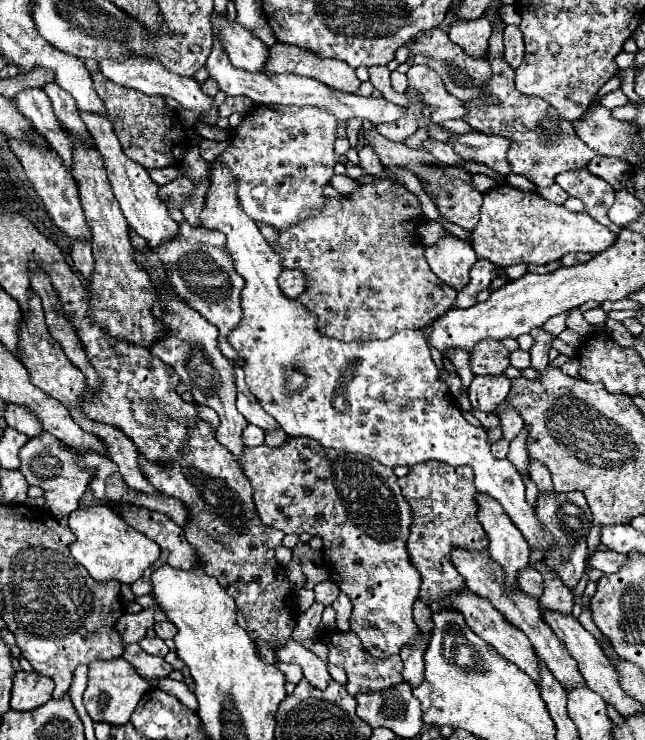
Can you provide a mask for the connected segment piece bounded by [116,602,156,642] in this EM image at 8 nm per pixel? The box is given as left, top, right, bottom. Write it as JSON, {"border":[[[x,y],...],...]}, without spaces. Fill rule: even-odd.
{"border":[[[156,602],[152,606],[142,608],[138,614],[122,614],[116,622],[116,630],[124,642],[138,642],[150,626],[154,626],[154,612]]]}

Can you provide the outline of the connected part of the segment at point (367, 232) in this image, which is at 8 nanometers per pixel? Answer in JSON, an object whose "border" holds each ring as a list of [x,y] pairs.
{"border":[[[374,178],[368,184],[360,184],[354,188],[352,194],[348,196],[338,196],[338,198],[324,198],[324,206],[320,208],[320,214],[304,218],[302,222],[290,226],[288,230],[284,230],[282,234],[278,232],[278,240],[272,244],[272,250],[282,258],[282,264],[286,268],[298,268],[300,272],[304,272],[304,276],[308,278],[306,290],[294,298],[296,302],[308,306],[308,310],[318,318],[316,322],[316,330],[326,336],[326,338],[336,338],[342,342],[352,342],[352,340],[384,340],[390,338],[392,334],[404,330],[404,328],[424,328],[426,324],[434,322],[438,316],[442,316],[446,310],[452,308],[454,300],[456,300],[456,290],[452,290],[452,286],[446,286],[446,282],[442,282],[428,266],[426,256],[424,256],[424,244],[420,242],[416,230],[418,230],[418,220],[424,220],[422,214],[422,202],[418,200],[418,196],[414,192],[410,192],[406,186],[390,180],[390,178]]]}

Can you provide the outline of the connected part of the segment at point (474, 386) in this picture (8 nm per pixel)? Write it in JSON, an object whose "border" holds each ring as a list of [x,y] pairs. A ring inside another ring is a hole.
{"border":[[[476,376],[468,388],[468,398],[476,410],[492,412],[510,390],[506,376]]]}

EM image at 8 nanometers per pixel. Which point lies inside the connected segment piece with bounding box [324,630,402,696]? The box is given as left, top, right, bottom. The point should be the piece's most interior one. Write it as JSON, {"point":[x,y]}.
{"point":[366,674]}

